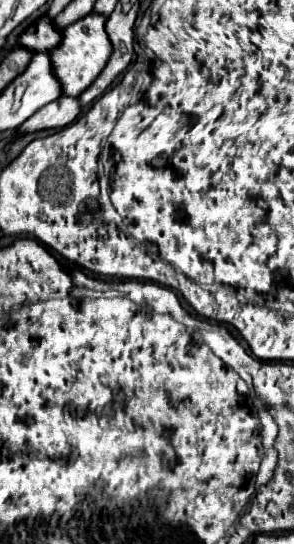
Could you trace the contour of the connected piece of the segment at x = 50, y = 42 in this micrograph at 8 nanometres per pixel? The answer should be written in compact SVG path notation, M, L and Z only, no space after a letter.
M45 16L41 18L41 24L29 24L25 28L25 34L21 36L19 46L31 50L31 52L51 52L61 42L61 32L55 32L55 26Z

